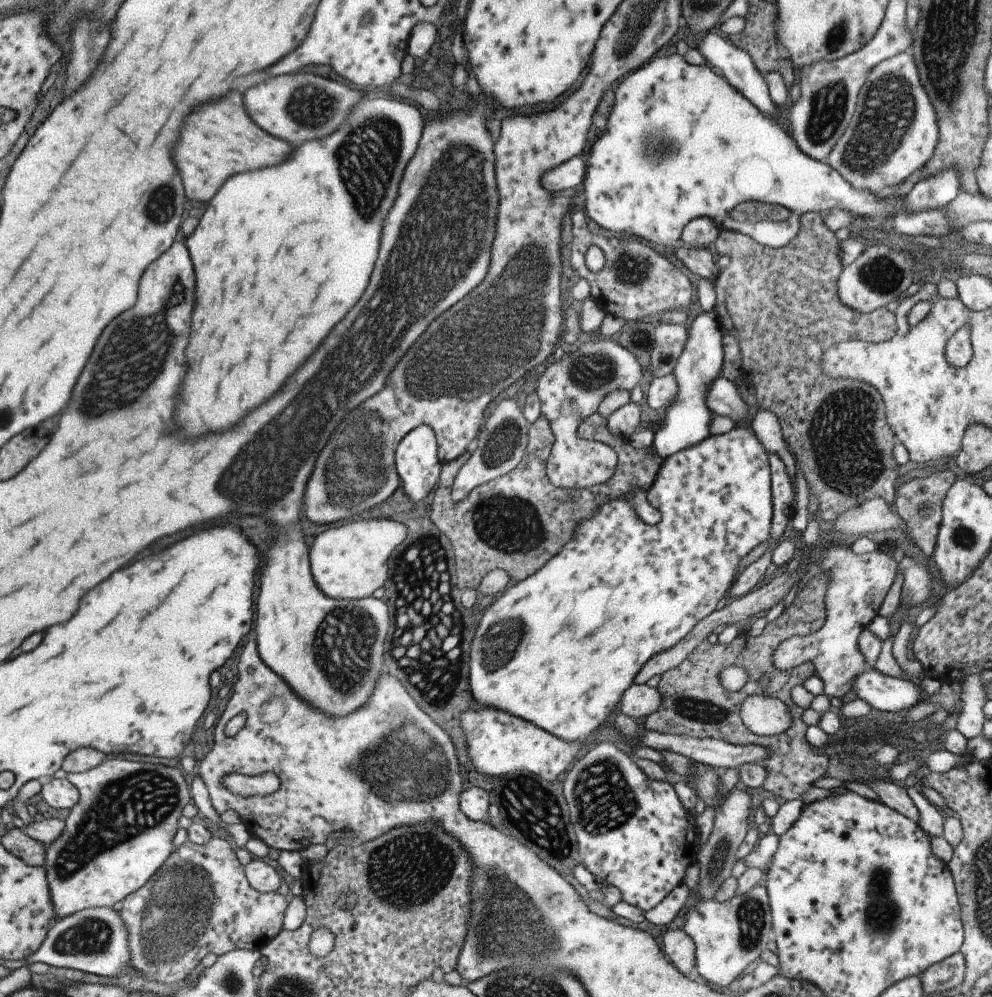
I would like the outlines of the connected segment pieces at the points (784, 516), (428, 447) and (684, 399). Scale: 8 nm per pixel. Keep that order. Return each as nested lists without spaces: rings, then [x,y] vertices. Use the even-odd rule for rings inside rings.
[[[765,451],[770,468],[770,487],[772,490],[772,517],[769,540],[781,536],[794,510],[794,485],[781,459],[773,452]]]
[[[419,425],[403,436],[394,452],[394,465],[408,499],[421,500],[435,488],[441,462],[431,427]]]
[[[712,310],[696,316],[689,326],[686,343],[671,372],[676,382],[676,395],[666,407],[659,429],[653,433],[651,446],[661,460],[696,445],[710,435],[711,414],[706,405],[706,394],[709,385],[720,376],[723,364],[721,336],[724,331],[718,323],[717,313]]]

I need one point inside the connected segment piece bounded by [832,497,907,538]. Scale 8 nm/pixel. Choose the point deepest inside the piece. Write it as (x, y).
(874, 515)

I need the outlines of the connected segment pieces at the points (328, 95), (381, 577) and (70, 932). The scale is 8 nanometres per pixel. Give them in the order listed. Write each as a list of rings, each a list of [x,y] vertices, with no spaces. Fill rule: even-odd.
[[[303,72],[273,76],[249,88],[243,96],[243,104],[251,120],[265,132],[271,132],[272,137],[289,143],[292,148],[297,148],[307,140],[317,140],[331,134],[343,124],[343,118],[347,118],[347,114],[355,104],[359,104],[359,100],[361,94],[357,90],[329,78]]]
[[[363,518],[327,528],[313,544],[309,542],[308,562],[316,587],[332,599],[368,597],[387,578],[387,556],[403,542],[405,526],[390,518]]]
[[[93,907],[54,922],[46,942],[33,955],[29,962],[44,962],[48,965],[73,968],[99,976],[118,976],[121,970],[143,976],[132,966],[129,952],[129,932],[112,907]]]

